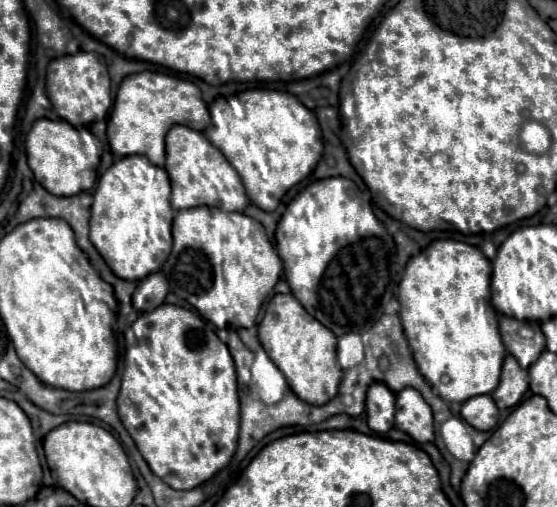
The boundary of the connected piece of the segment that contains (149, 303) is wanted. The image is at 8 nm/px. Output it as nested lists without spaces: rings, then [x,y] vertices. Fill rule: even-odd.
[[[154,272],[138,282],[132,294],[132,304],[138,312],[150,312],[164,302],[166,294],[168,294],[166,278],[162,278],[160,272]]]

